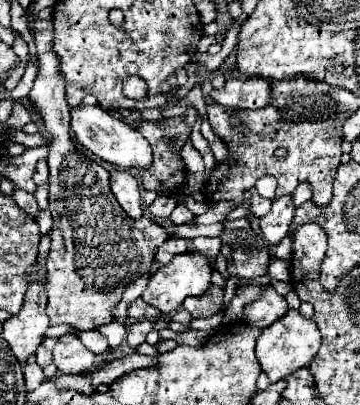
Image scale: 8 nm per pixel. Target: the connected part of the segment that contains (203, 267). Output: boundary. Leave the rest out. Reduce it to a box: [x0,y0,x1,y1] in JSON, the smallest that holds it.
[141,251,213,313]

